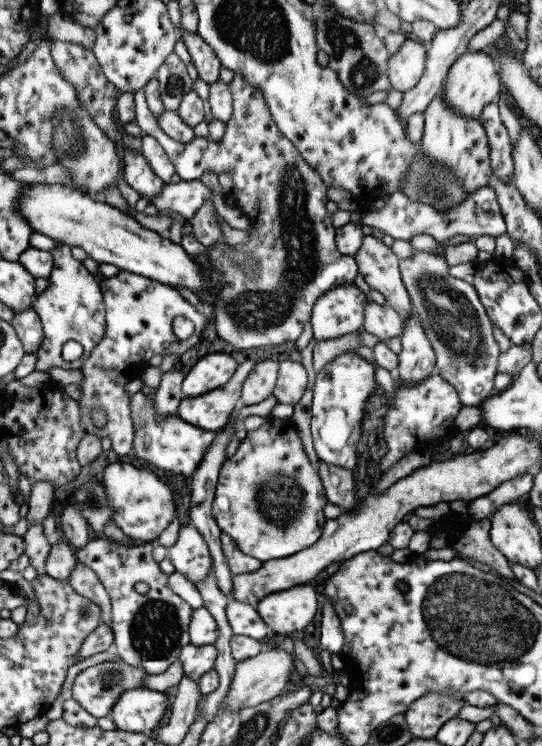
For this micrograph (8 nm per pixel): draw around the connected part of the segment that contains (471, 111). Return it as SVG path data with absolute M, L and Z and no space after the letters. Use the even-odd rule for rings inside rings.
M485 51L466 52L457 57L451 64L446 75L446 81L442 84L442 98L454 112L477 119L483 107L487 103L494 102L500 91L500 77L493 68L493 60Z

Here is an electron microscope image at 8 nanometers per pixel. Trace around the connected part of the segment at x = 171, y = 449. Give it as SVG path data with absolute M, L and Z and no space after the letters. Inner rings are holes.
M140 390L130 395L129 410L133 422L133 454L159 470L169 471L186 479L194 473L199 461L205 456L205 450L217 436L217 432L200 430L191 424L186 424L175 415L163 418L155 414L151 401Z

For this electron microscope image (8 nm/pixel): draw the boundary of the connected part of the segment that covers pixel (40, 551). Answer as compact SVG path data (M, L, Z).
M41 520L27 524L26 532L22 535L24 554L29 558L28 562L35 568L39 575L44 574L44 561L51 550L51 540L43 535Z

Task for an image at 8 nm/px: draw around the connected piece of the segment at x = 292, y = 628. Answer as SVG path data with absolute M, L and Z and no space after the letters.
M309 583L301 584L287 590L272 592L264 596L253 607L257 611L259 618L273 632L273 637L280 638L305 628L313 620L313 616L317 614L317 596L315 595L315 590L309 586Z

